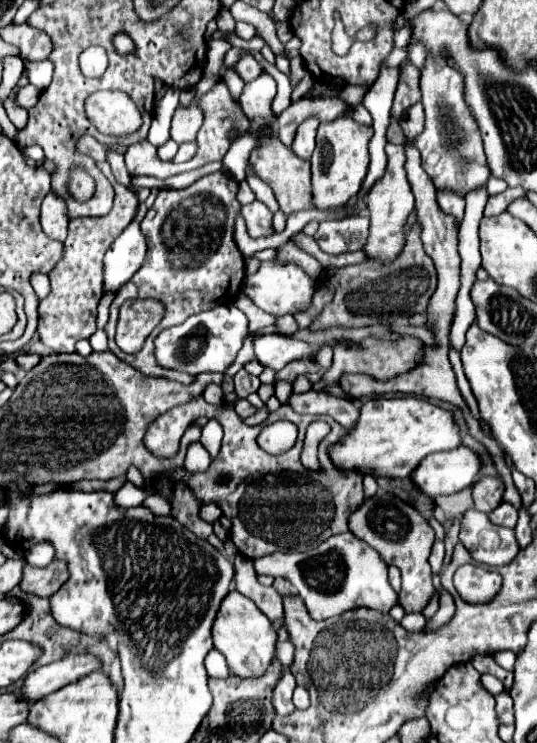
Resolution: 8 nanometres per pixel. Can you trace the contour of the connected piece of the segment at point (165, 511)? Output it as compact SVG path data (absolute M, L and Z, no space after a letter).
M150 494L150 496L144 500L144 506L148 506L148 508L150 508L154 514L158 514L158 516L174 516L174 514L172 514L172 504L170 504L168 500L156 496L156 494Z

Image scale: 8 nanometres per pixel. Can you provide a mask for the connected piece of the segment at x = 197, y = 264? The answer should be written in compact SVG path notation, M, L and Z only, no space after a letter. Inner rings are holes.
M220 170L202 176L184 190L160 190L154 206L140 222L142 234L148 244L148 254L142 268L118 290L110 306L110 320L104 330L108 334L110 352L114 352L120 360L128 362L142 374L170 378L182 384L190 384L196 380L188 372L174 372L162 368L154 360L154 336L158 336L158 332L170 326L182 324L192 314L222 304L230 304L232 298L240 292L244 280L244 258L232 240L234 220L240 210L236 192L238 192L238 182L234 180L234 176ZM136 296L162 300L166 304L166 316L158 324L156 332L150 334L150 340L146 340L144 348L138 354L124 354L115 343L118 308L126 298L136 298Z

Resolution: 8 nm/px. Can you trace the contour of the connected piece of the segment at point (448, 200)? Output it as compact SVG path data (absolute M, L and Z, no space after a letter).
M438 190L438 204L446 214L452 214L456 218L456 226L460 228L464 218L464 198L454 192L440 192Z

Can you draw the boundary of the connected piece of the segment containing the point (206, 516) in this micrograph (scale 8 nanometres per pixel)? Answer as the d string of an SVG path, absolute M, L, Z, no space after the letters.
M204 504L202 508L200 508L200 516L202 516L202 520L206 520L206 522L216 522L218 518L220 518L220 514L222 514L222 510L216 506L216 504Z

